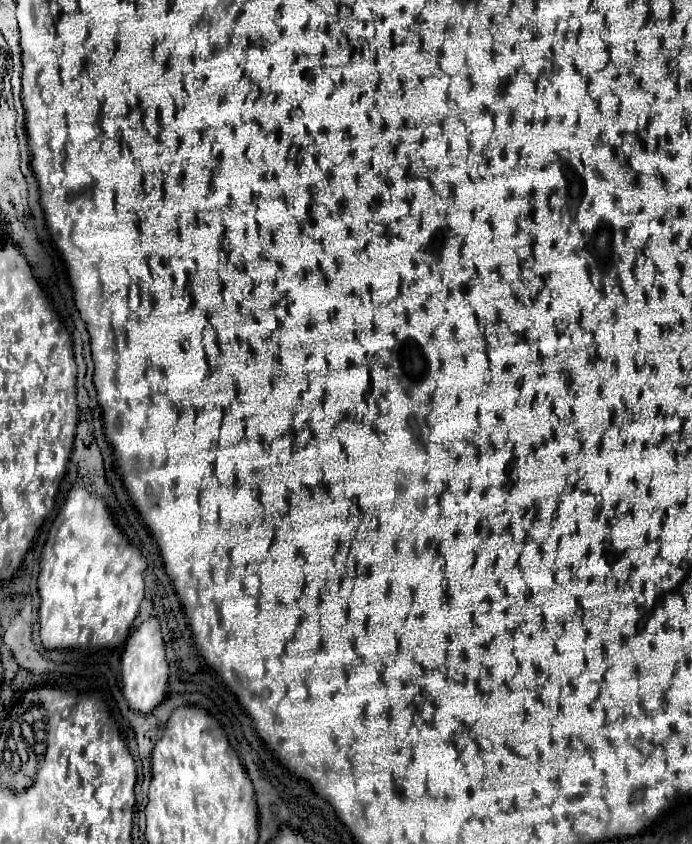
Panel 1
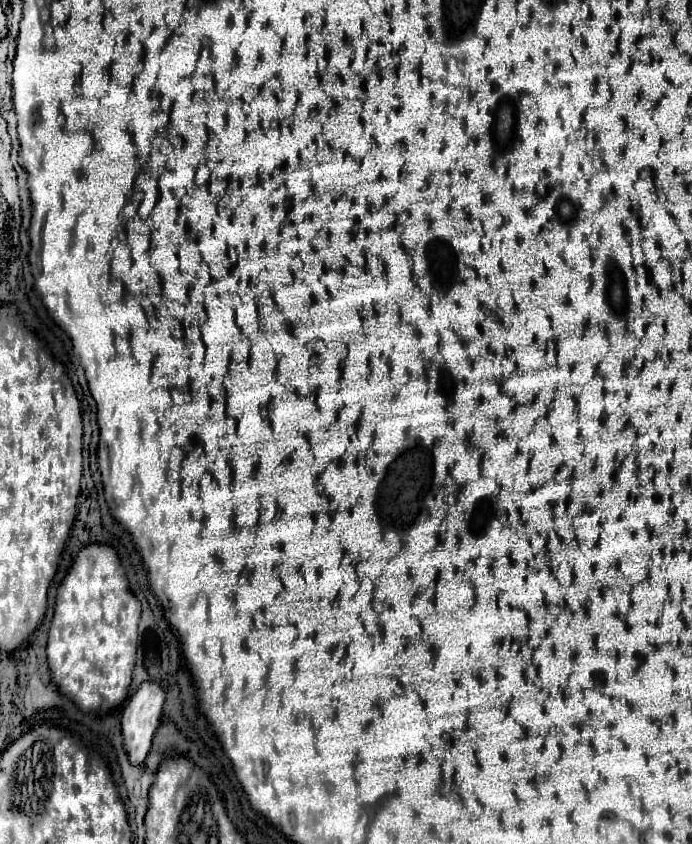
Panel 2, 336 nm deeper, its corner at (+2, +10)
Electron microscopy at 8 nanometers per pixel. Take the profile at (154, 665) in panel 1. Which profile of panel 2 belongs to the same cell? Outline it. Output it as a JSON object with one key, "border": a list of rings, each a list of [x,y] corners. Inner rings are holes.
{"border":[[[142,683],[122,709],[124,749],[132,765],[144,765],[152,737],[162,719],[164,689],[158,683]]]}

